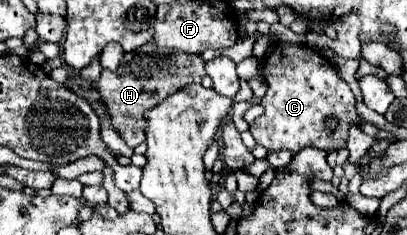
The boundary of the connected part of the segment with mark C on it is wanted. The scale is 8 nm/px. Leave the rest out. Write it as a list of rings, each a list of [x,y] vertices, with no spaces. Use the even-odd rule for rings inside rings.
[[[274,43],[272,53],[262,67],[262,75],[268,83],[268,91],[260,101],[264,115],[250,123],[250,133],[254,135],[256,143],[268,151],[288,149],[290,153],[298,153],[304,147],[334,151],[346,141],[348,125],[362,123],[348,83],[338,77],[332,61],[308,45]],[[330,117],[338,121],[336,129],[328,127]]]

